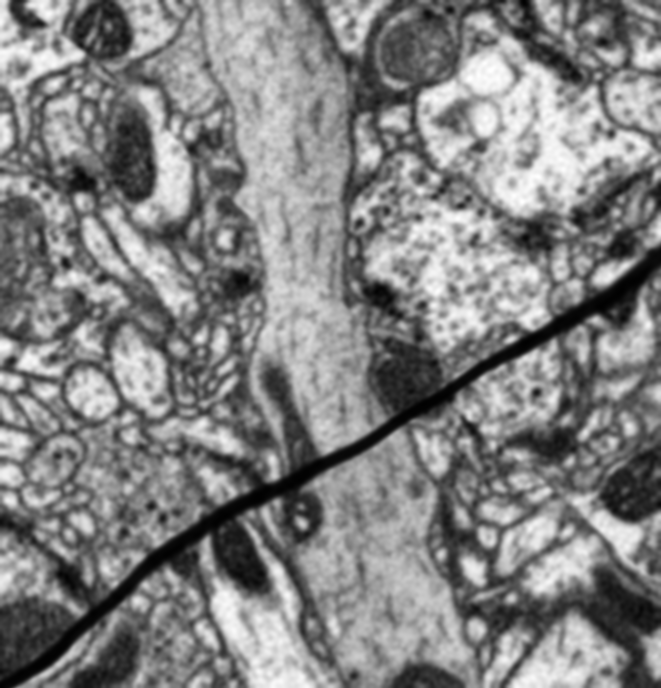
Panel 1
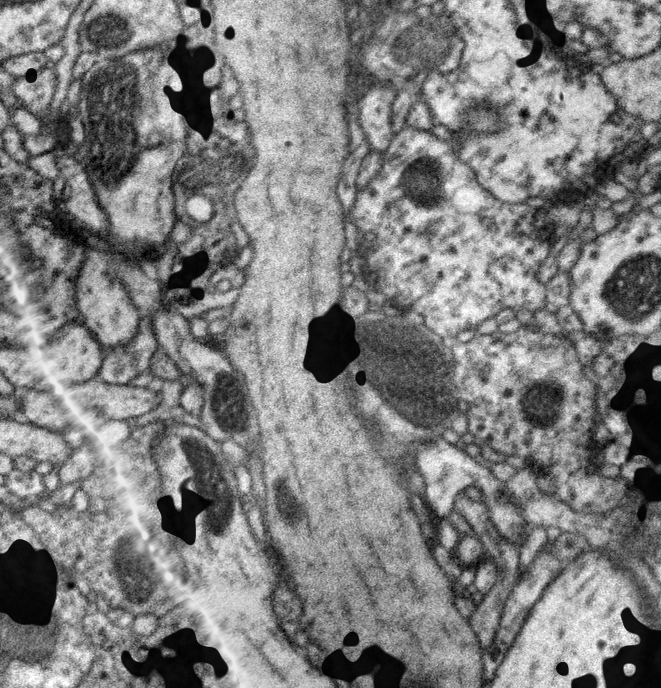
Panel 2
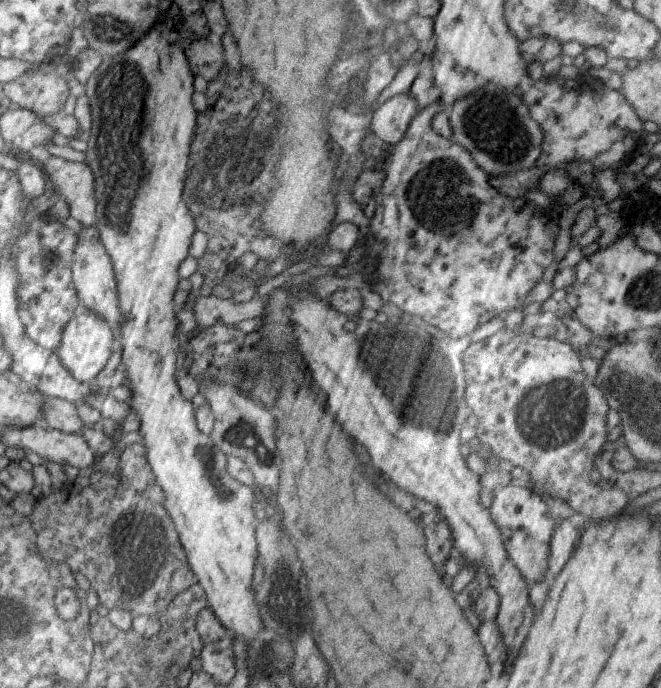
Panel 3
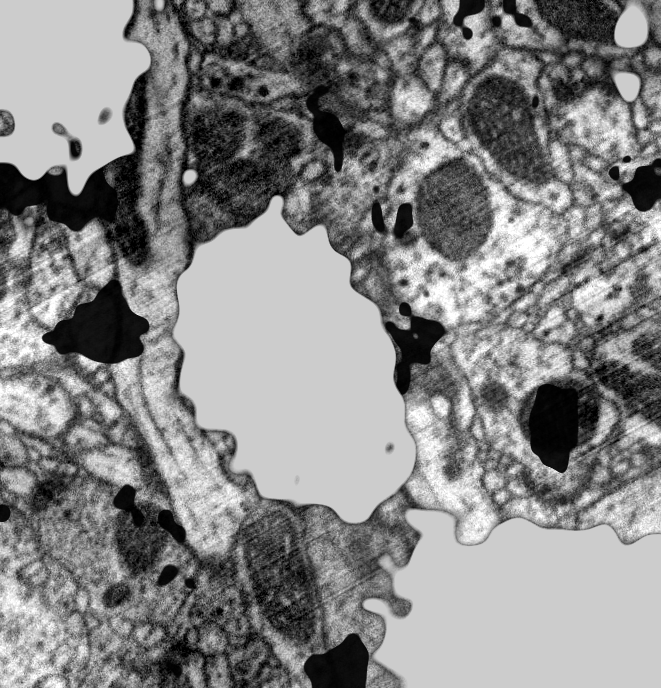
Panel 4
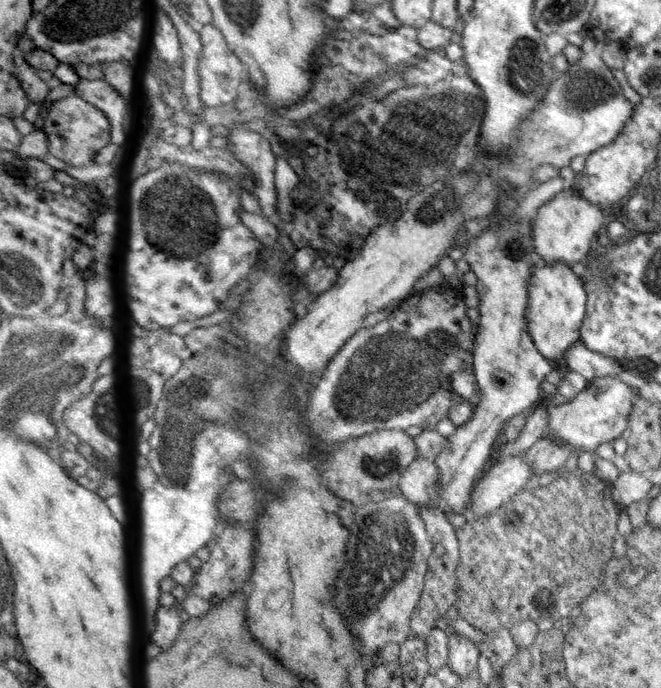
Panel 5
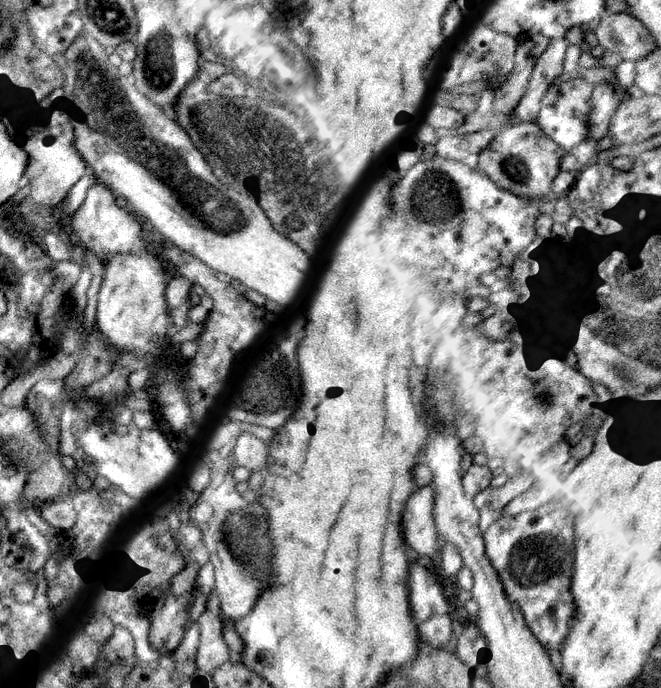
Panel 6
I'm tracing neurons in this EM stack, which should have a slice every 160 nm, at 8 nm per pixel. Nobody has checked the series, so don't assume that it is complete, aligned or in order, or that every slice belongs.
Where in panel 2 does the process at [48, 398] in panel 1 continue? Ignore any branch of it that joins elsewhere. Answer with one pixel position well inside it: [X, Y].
[116, 402]

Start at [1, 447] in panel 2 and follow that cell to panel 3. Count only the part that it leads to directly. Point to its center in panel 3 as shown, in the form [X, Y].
[71, 450]

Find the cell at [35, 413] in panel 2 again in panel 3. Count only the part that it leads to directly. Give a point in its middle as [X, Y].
[58, 414]

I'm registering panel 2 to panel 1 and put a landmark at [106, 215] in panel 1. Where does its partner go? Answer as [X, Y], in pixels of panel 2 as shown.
[85, 191]

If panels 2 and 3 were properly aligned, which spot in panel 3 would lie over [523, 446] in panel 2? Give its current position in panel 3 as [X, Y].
[527, 453]

